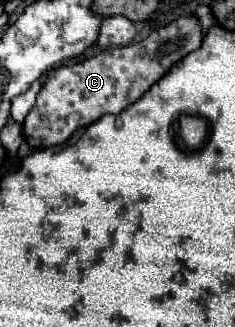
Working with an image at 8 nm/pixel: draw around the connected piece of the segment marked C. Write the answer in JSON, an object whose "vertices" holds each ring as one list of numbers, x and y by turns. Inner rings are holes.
{"vertices":[[180,16,174,22,160,26,156,32,152,32,148,38,144,38,140,44,128,44,122,48,102,50,98,56,92,56,84,62,58,68,56,72,50,74,48,82,44,82,34,108,30,110,30,114,24,120,24,136,28,140,28,144,34,148,50,148,50,146,64,144,76,130,90,126,104,114,122,112,126,106,134,104,134,100,142,98,142,94,152,84,156,84,178,60,182,60,186,54,196,50,202,44,202,38,204,38,204,34,200,28,200,20,196,16]]}

